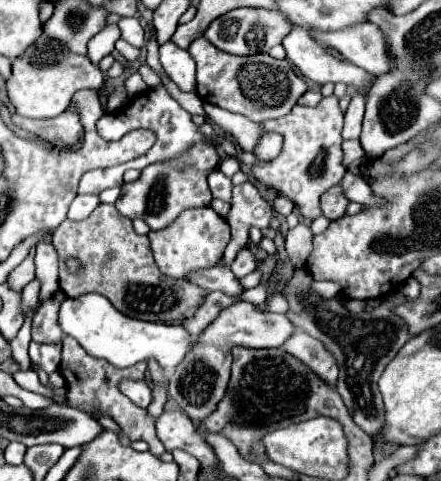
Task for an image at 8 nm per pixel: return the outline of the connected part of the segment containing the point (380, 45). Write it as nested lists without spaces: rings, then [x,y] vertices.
[[[359,23],[355,27],[331,33],[313,33],[313,39],[323,47],[337,49],[347,61],[369,71],[371,75],[385,75],[391,71],[391,55],[383,29],[375,23]]]

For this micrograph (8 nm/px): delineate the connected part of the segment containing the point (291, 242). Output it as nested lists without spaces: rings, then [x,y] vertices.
[[[299,223],[295,229],[289,229],[285,237],[285,249],[293,265],[301,267],[305,263],[307,255],[311,253],[311,241],[313,241],[313,233],[307,223]]]

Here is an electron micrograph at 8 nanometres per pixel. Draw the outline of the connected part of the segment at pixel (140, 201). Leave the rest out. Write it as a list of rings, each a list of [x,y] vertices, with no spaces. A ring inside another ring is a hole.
[[[207,141],[195,143],[175,159],[145,167],[137,181],[123,183],[121,197],[117,199],[115,207],[119,209],[121,215],[129,219],[141,217],[151,227],[151,231],[161,231],[191,207],[211,207],[213,195],[207,185],[207,175],[211,175],[213,169],[219,167],[219,163],[221,157],[213,143]]]

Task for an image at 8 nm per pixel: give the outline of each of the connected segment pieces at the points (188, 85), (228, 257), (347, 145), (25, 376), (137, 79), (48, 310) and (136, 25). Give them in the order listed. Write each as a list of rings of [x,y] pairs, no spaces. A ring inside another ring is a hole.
[[[168,41],[159,45],[159,59],[165,73],[179,85],[181,91],[195,91],[195,62],[187,50]]]
[[[249,181],[233,187],[233,207],[227,217],[227,223],[233,229],[233,239],[229,241],[223,261],[231,265],[237,251],[243,248],[249,239],[249,227],[267,229],[273,219],[273,207],[259,195],[257,187]]]
[[[346,140],[342,143],[343,165],[348,167],[353,161],[365,156],[359,140]]]
[[[17,371],[15,375],[13,375],[13,379],[23,387],[23,389],[29,389],[29,391],[35,391],[35,393],[43,393],[43,395],[47,395],[47,397],[51,397],[51,399],[55,399],[57,403],[63,403],[63,397],[57,397],[57,395],[53,395],[51,393],[51,389],[47,387],[47,385],[43,385],[41,381],[39,381],[39,377],[37,377],[37,373],[35,371]]]
[[[138,72],[131,74],[125,81],[125,88],[130,99],[148,91],[148,86]]]
[[[57,295],[47,297],[39,305],[31,323],[31,333],[35,343],[59,343],[63,339],[63,331],[57,321],[59,307],[61,307],[61,301],[57,299]]]
[[[123,17],[119,19],[117,27],[121,29],[121,37],[131,43],[133,47],[143,47],[145,45],[145,29],[141,27],[139,19],[135,17]]]

